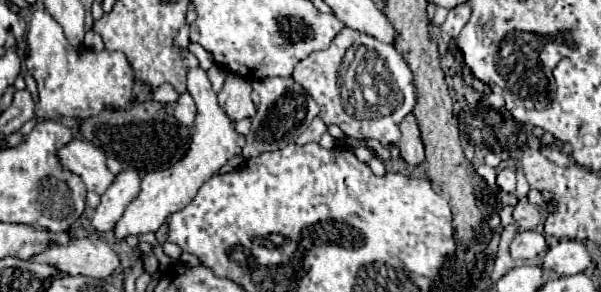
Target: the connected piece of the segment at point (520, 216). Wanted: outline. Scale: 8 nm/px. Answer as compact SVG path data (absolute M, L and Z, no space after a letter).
M526 197L520 199L518 205L514 207L514 219L516 219L518 227L520 229L526 229L526 231L538 229L538 225L542 223L542 215L540 215L538 207L536 205L530 205Z

